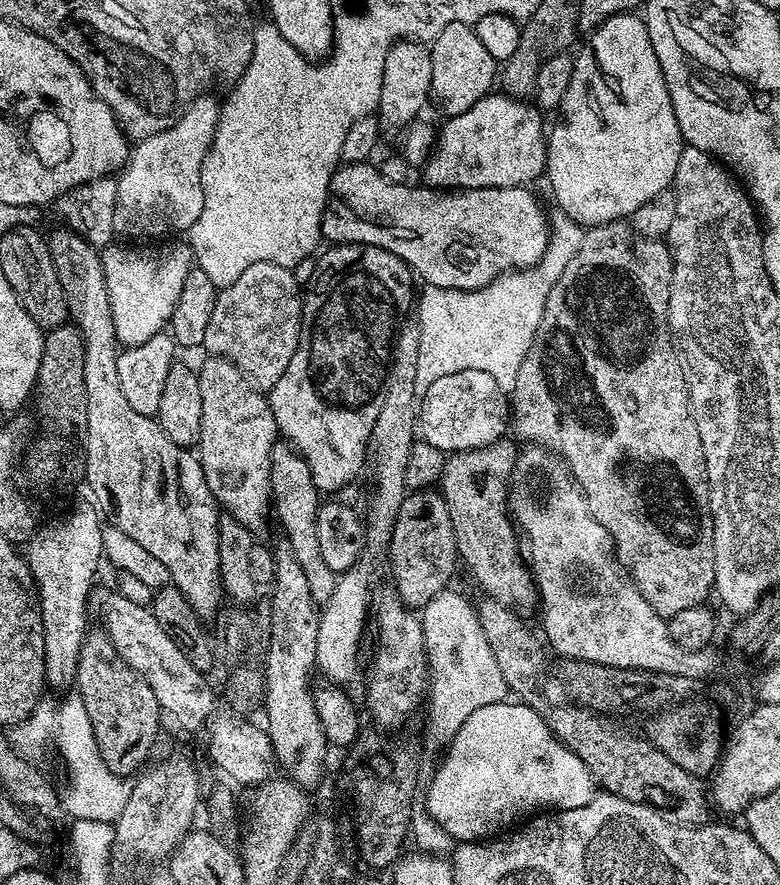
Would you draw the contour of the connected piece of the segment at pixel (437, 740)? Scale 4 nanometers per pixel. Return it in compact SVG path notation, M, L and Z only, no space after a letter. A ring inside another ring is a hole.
M452 591L437 594L429 604L424 605L420 616L430 684L432 680L432 689L428 688L426 692L428 718L423 721L420 754L419 775L424 778L433 775L438 757L452 743L474 710L482 710L482 706L491 704L503 704L510 696L506 678L502 678L502 670L498 666L498 658L494 658L494 650L490 650L486 634L482 634L473 601L468 601L460 592Z

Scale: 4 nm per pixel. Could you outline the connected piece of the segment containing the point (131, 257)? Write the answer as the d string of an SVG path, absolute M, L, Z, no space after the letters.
M172 238L167 242L152 242L149 243L152 244L149 248L127 248L124 244L127 243L109 244L100 252L100 261L106 276L106 290L110 294L110 314L114 318L117 341L133 348L169 327L174 306L178 306L178 294L182 294L182 282L186 282L186 274L194 266L194 257L191 244L180 238Z

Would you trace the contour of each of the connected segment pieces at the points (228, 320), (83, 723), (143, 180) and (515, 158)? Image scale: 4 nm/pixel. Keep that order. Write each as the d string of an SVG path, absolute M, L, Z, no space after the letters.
M254 262L238 274L229 288L219 289L214 302L214 314L210 314L210 326L206 326L206 338L202 348L209 357L224 357L240 368L253 385L271 390L282 378L290 358L294 358L300 347L300 325L302 323L302 292L296 281L297 273L274 262Z
M71 694L59 704L56 700L41 699L27 720L21 724L11 725L6 739L12 751L18 753L23 760L38 762L52 747L60 751L60 760L64 763L64 772L68 775L68 796L66 792L66 812L75 819L93 819L96 822L112 824L122 814L126 802L130 802L132 784L125 777L115 776L102 762L102 754L98 754L98 742L94 738L94 726L90 726L90 717L86 714L86 706L79 694Z
M212 94L197 96L174 126L147 136L131 149L128 162L116 180L114 230L117 237L164 238L169 234L184 234L194 226L198 214L202 214L202 166L216 137L222 109L221 101L208 95Z
M496 95L484 96L470 110L451 117L444 132L442 128L438 147L422 168L431 187L437 190L515 188L529 185L545 173L547 141L541 109L514 96Z

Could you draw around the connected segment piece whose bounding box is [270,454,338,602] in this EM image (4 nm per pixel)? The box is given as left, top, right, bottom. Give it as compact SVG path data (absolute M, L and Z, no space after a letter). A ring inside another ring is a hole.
M299 455L275 457L272 465L272 477L270 481L270 496L276 502L276 516L284 527L283 539L294 550L296 565L308 583L308 594L313 601L323 602L330 598L338 579L338 573L326 566L326 560L322 558L320 539L316 529L316 521L322 493L316 487L314 478L310 474L310 466Z

